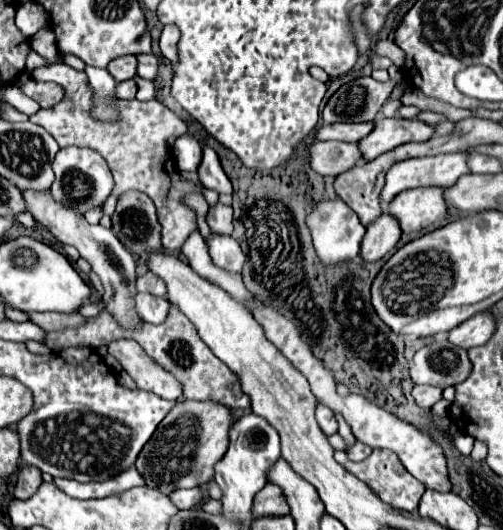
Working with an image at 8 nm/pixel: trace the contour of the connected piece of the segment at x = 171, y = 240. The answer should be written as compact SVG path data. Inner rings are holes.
M65 63L45 65L33 71L35 81L55 81L59 83L67 99L63 99L59 105L51 109L39 109L35 115L31 115L31 123L41 125L47 133L53 135L53 139L59 143L59 147L67 145L79 145L79 147L93 147L103 155L107 161L115 187L109 199L105 201L103 211L107 215L113 215L115 201L119 195L127 191L141 191L151 197L151 201L157 207L159 223L163 227L163 247L167 251L179 251L181 245L187 241L187 237L197 229L197 213L183 203L183 197L189 193L201 193L201 187L195 183L185 181L177 167L173 165L173 155L169 147L169 137L181 137L187 133L187 125L165 105L159 101L121 100L114 101L119 113L119 121L105 123L93 118L93 87L89 87L87 75L83 71L75 71Z

